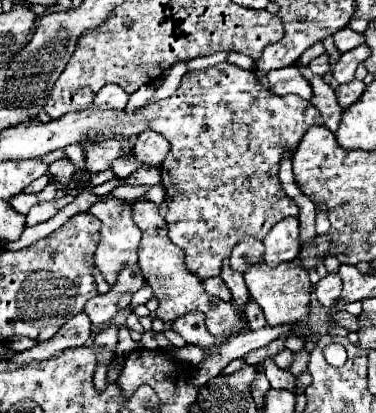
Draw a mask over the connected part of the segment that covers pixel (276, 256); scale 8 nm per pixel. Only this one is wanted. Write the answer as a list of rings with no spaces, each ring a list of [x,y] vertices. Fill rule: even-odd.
[[[285,218],[277,226],[269,230],[265,236],[265,262],[269,266],[277,266],[281,262],[291,262],[299,256],[301,244],[299,244],[299,220],[297,218]]]

